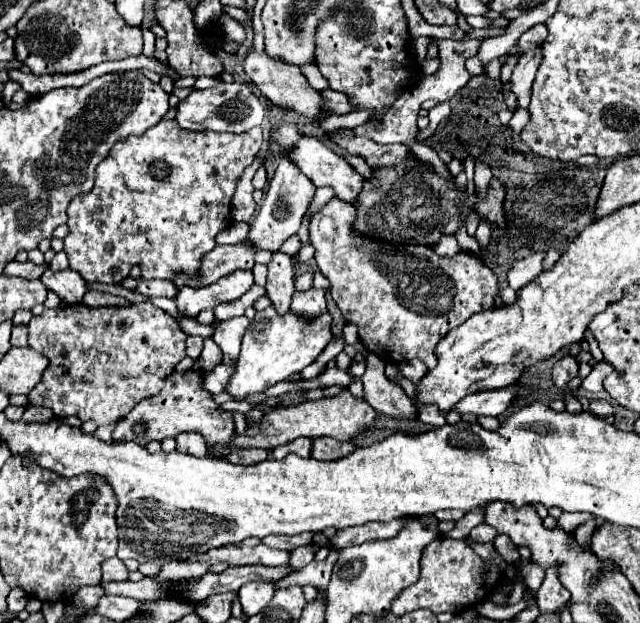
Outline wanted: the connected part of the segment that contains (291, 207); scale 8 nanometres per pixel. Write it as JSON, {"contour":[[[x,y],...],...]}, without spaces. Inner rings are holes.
{"contour":[[[287,146],[281,152],[281,160],[279,160],[279,166],[275,170],[275,176],[271,178],[271,182],[267,186],[265,200],[261,202],[259,214],[257,214],[257,218],[251,224],[251,230],[247,234],[247,240],[253,242],[255,246],[263,248],[263,250],[277,252],[279,246],[289,236],[297,234],[299,224],[301,224],[301,218],[307,212],[307,208],[309,208],[309,204],[311,204],[311,200],[315,196],[313,182],[305,174],[301,174],[301,170],[297,168],[297,164],[291,160],[291,150],[293,150],[293,146]]]}

